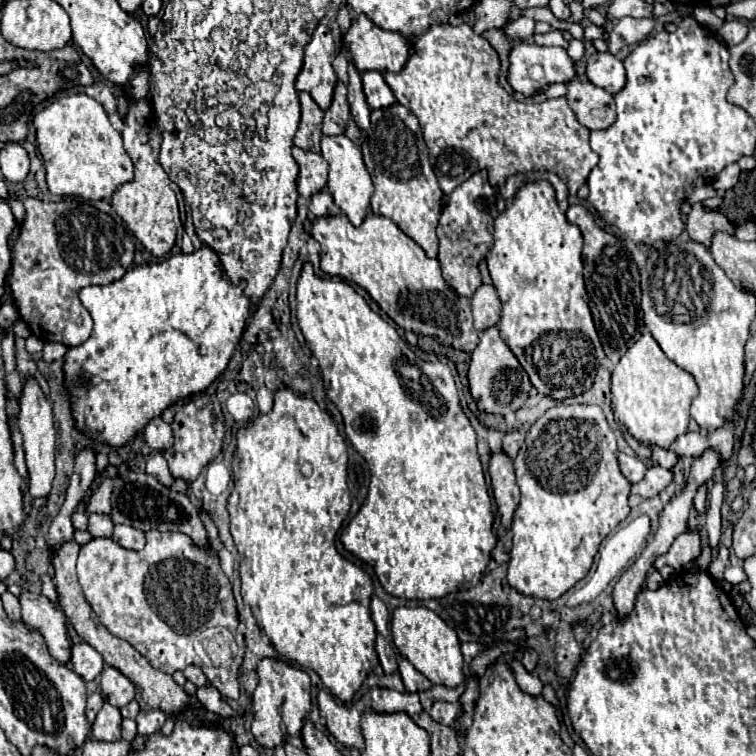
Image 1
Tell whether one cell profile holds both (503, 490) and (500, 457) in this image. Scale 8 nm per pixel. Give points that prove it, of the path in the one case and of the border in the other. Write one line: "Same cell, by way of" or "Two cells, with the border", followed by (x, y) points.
Same cell, by way of (495, 474)

